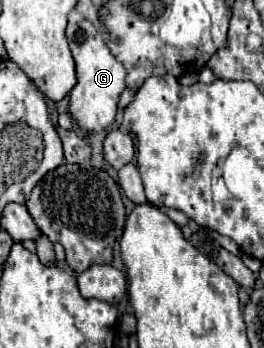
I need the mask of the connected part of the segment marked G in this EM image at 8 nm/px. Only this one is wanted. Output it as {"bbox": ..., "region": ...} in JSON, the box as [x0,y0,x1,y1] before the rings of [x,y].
{"bbox":[67,20,125,132],"region":[[[81,20],[79,24],[69,24],[67,40],[77,66],[77,86],[69,94],[69,112],[77,122],[77,126],[81,126],[85,132],[101,132],[107,126],[111,126],[111,122],[115,120],[117,102],[121,92],[125,90],[125,68],[111,54],[99,30],[89,20]]]}

